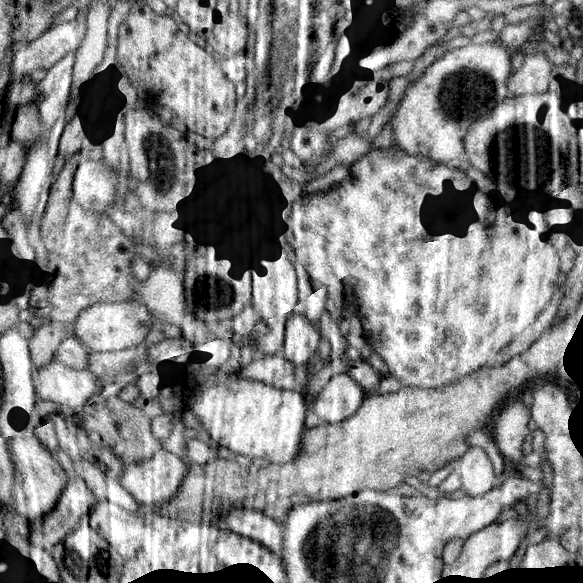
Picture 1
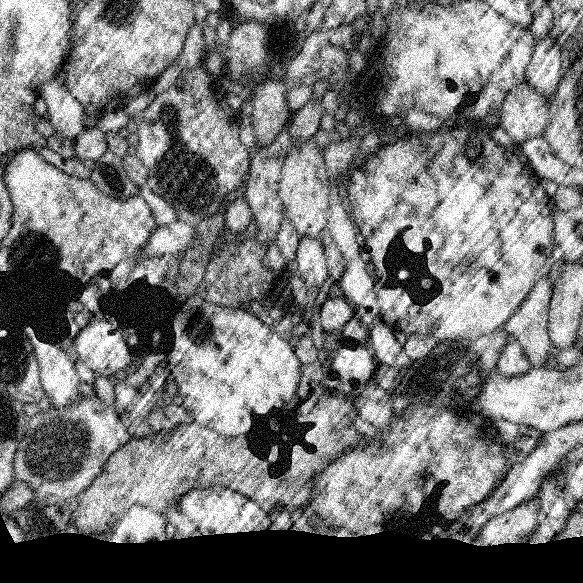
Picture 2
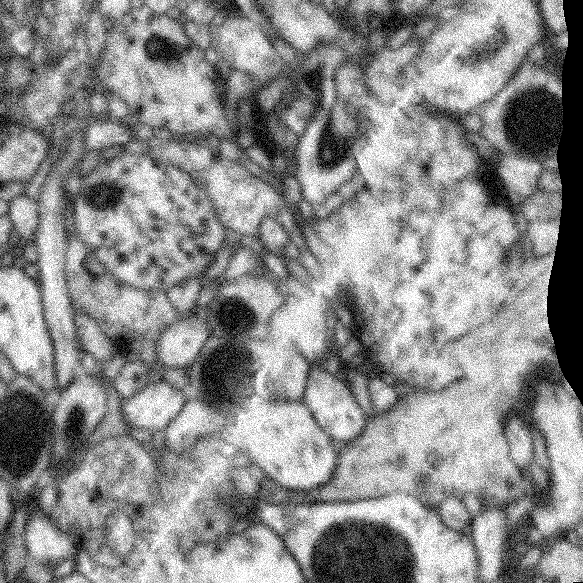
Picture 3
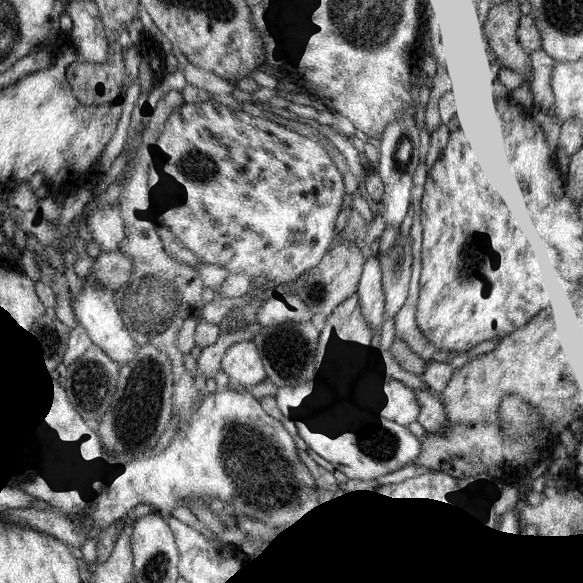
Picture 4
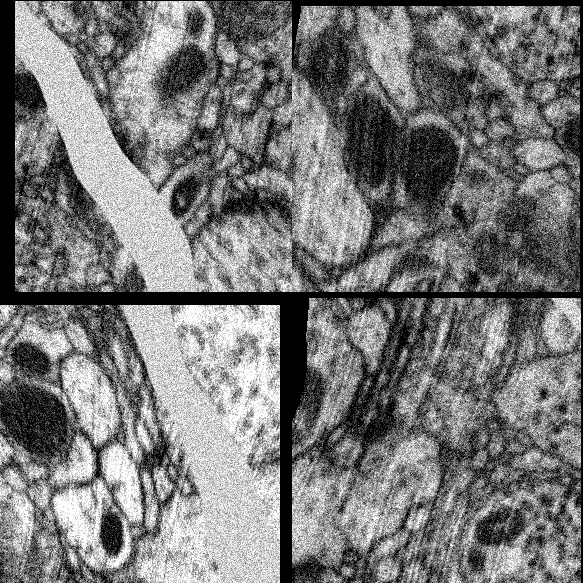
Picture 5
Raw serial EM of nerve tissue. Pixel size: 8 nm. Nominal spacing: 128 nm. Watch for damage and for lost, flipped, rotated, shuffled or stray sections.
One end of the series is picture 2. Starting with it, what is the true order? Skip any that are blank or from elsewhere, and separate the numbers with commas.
2, 1, 3, 5, 4

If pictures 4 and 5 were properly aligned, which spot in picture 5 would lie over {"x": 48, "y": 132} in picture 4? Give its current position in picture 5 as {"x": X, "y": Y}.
{"x": 343, "y": 528}

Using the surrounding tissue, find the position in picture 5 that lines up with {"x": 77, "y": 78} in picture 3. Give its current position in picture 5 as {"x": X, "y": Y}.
{"x": 493, "y": 410}

